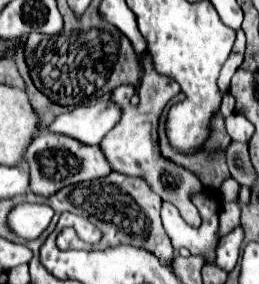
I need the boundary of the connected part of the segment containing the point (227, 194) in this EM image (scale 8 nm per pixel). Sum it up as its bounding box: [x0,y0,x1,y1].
[220,177,240,201]

